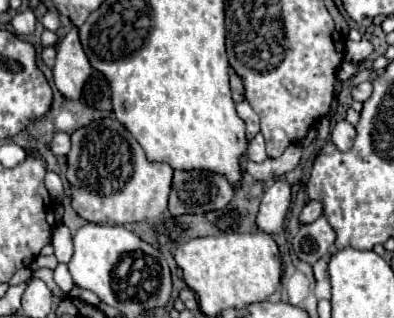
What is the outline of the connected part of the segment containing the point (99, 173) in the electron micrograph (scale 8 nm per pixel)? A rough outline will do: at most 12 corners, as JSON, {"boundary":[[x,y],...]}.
{"boundary":[[106,117],[72,133],[66,177],[82,219],[166,211],[172,167]]}

